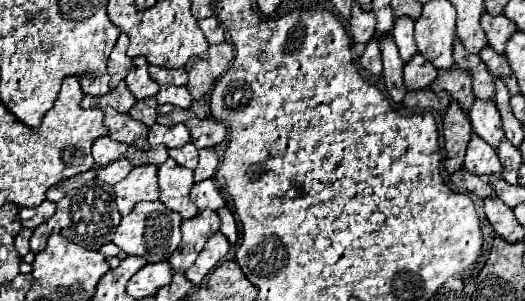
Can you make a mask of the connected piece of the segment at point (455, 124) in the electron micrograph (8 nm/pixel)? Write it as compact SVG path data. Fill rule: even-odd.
M452 102L444 114L444 148L446 148L444 166L450 174L462 168L470 138L472 138L470 120L462 112L462 108L458 108L458 104Z

